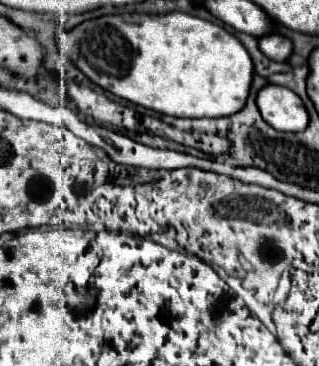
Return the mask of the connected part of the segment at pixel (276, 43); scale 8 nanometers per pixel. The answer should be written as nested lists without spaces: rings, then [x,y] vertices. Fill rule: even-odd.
[[[279,34],[259,38],[259,48],[267,58],[271,58],[275,62],[287,62],[293,54],[291,40],[285,36],[279,36]]]

